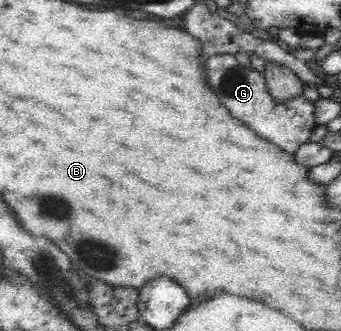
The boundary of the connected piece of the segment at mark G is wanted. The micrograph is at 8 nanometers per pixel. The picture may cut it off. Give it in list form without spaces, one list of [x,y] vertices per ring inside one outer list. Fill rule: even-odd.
[[[229,54],[211,56],[204,60],[205,83],[212,89],[220,103],[228,109],[236,120],[240,120],[246,128],[252,128],[262,140],[277,146],[282,152],[295,152],[316,128],[313,117],[313,104],[304,98],[278,102],[273,100],[264,88],[263,74],[256,70],[242,68],[238,60]]]

